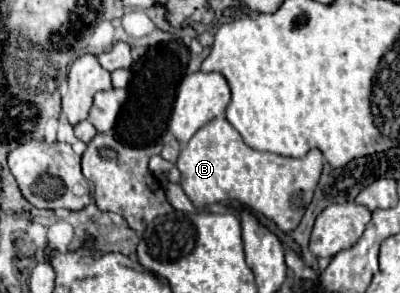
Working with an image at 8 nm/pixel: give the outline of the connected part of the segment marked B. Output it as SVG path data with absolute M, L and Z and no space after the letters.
M214 119L198 129L176 161L176 167L180 169L180 185L198 211L206 211L208 205L220 201L238 203L272 219L284 233L294 231L304 217L318 185L322 165L324 157L318 149L312 149L302 159L254 151L226 119Z

